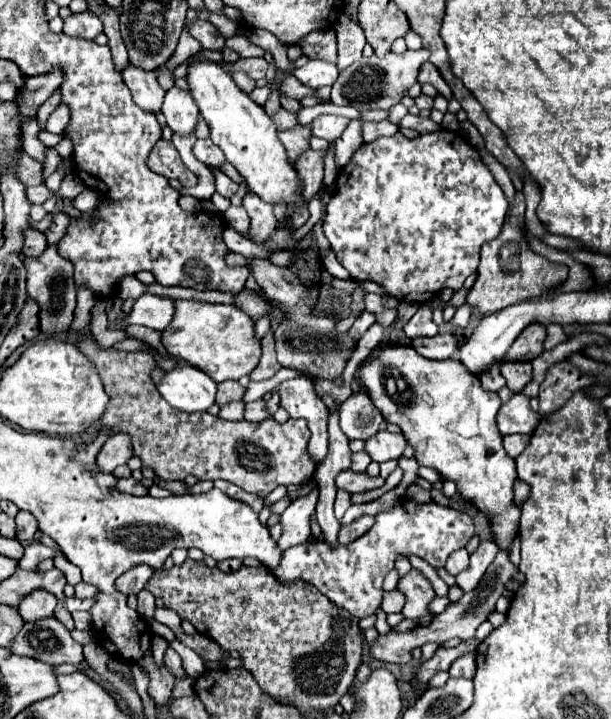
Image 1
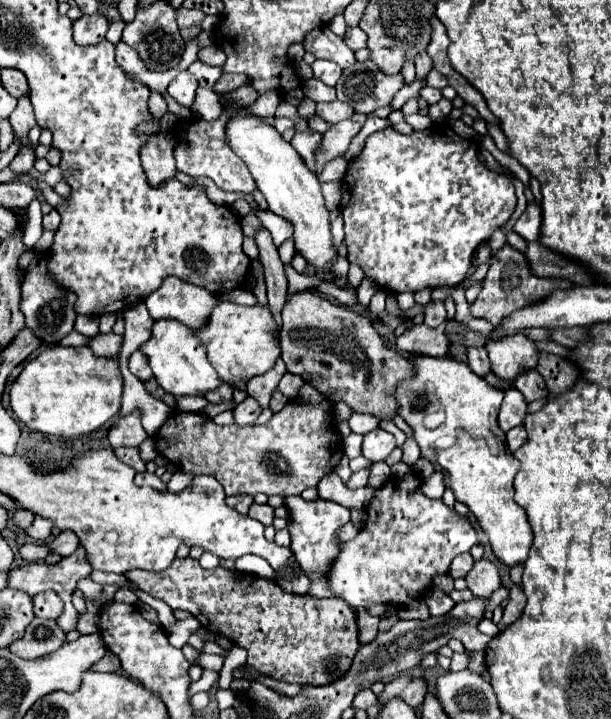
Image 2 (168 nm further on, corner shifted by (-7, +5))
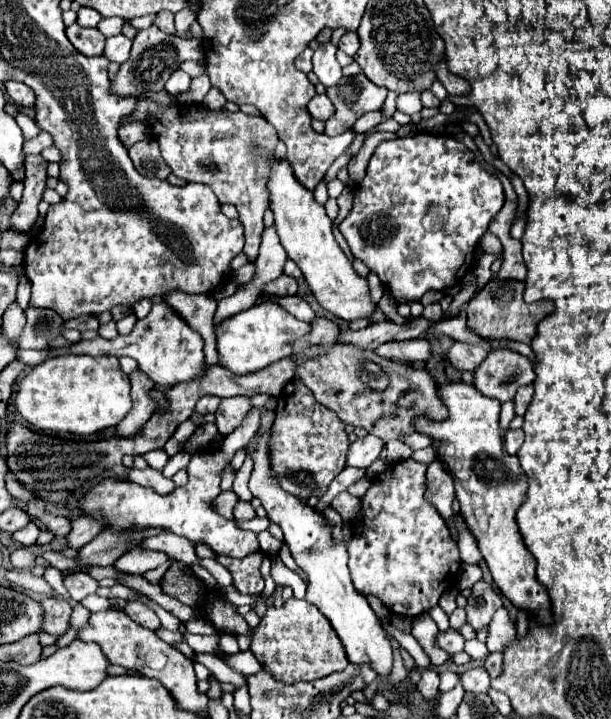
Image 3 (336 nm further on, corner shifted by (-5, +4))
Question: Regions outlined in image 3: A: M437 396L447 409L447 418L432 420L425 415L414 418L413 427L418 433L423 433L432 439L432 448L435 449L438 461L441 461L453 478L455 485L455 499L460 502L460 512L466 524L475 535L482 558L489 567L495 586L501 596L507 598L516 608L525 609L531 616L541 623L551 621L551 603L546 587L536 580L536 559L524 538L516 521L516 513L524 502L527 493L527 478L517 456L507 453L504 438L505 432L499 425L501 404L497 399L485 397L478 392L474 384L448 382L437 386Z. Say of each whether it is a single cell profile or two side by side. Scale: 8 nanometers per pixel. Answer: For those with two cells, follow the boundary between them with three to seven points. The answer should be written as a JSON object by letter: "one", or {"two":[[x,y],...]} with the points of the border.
{"A":"one"}

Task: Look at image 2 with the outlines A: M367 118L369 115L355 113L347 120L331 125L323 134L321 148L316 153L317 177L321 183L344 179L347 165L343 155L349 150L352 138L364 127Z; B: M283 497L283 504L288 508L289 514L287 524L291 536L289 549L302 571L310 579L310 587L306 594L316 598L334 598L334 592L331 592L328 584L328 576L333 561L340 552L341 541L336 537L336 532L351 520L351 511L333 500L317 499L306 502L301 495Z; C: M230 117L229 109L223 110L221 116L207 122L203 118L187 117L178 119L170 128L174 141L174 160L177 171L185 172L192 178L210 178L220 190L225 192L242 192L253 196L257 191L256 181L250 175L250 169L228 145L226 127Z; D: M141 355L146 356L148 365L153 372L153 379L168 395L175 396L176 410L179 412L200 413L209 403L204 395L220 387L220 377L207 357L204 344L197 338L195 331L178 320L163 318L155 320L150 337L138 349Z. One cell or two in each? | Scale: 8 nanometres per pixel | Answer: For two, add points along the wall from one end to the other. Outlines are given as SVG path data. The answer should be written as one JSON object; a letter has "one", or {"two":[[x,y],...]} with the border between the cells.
{"A":{"two":[[342,156],[330,159],[322,167],[319,175]]},"B":"one","C":"one","D":{"two":[[175,397],[178,395],[200,395],[202,397]]}}

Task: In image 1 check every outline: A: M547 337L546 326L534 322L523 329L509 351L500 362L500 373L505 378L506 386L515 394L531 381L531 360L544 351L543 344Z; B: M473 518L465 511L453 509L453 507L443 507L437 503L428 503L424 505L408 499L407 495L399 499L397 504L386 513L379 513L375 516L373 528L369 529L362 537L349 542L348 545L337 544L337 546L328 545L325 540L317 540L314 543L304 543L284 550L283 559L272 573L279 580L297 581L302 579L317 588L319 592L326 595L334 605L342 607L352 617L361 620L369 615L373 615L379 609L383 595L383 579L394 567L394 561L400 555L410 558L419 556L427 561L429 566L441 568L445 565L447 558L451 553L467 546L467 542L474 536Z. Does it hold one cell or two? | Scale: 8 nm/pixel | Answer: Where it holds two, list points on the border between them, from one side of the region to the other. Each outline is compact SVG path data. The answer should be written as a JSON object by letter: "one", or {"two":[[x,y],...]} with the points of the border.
{"A":{"two":[[502,362],[506,360],[528,360],[530,362]]},"B":"one"}

